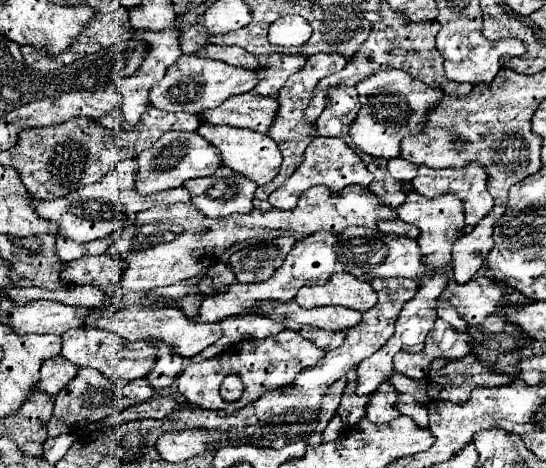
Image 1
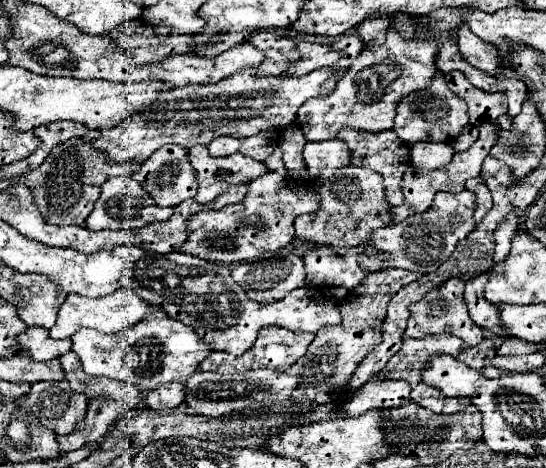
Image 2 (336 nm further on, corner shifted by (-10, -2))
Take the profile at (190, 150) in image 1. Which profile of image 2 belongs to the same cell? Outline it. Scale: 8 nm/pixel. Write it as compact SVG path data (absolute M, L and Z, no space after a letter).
M168 144L168 146L160 148L160 150L156 150L142 164L142 168L136 172L134 178L154 198L154 202L158 206L178 206L186 198L194 198L196 196L196 188L198 188L196 172L188 164L188 150L180 148L176 144Z

